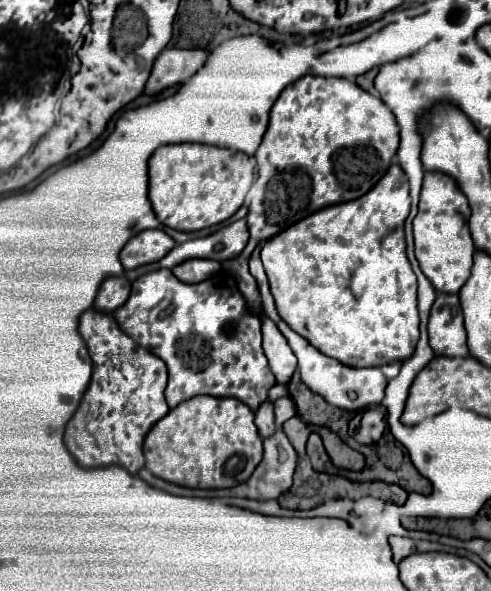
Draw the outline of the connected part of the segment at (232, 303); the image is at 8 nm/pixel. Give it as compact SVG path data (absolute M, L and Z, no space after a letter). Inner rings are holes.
M169 269L151 271L133 283L131 297L113 313L113 317L129 337L165 361L169 369L165 399L171 409L195 395L211 395L239 399L249 405L251 411L257 411L259 405L267 401L269 389L275 385L275 375L261 349L261 321L247 311L245 299L229 275L215 275L203 283L189 285L179 281ZM227 323L233 323L233 333L225 331Z

